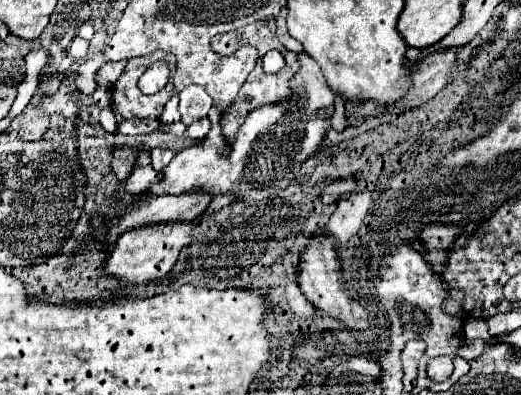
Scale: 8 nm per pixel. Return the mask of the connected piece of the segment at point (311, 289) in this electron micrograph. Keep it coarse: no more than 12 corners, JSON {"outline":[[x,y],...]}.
{"outline":[[325,228],[309,238],[297,282],[315,308],[353,330],[367,312],[349,298],[335,240]]}

